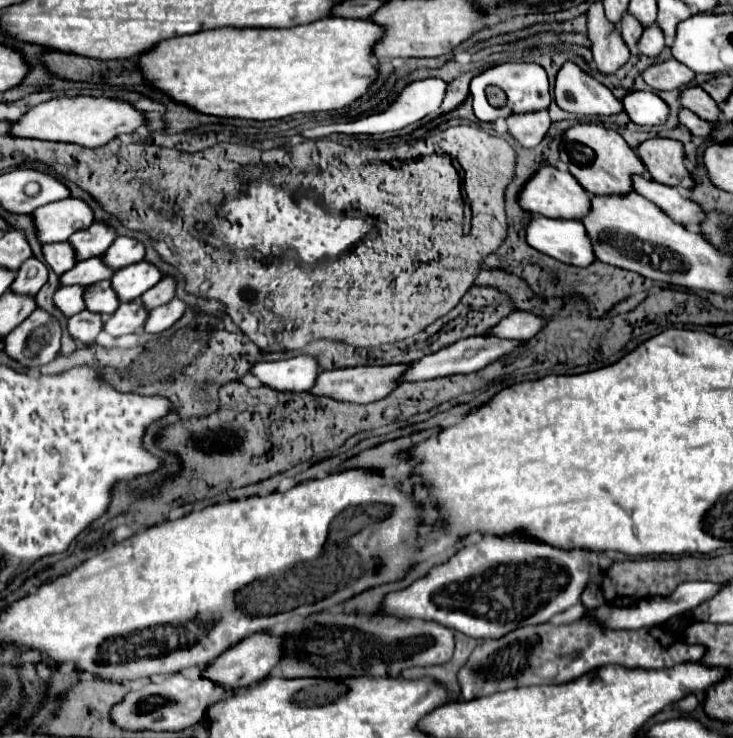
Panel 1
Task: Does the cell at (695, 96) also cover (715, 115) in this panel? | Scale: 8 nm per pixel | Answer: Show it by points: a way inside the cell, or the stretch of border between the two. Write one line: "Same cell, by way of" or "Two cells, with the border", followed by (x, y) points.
Same cell, by way of (713, 112)

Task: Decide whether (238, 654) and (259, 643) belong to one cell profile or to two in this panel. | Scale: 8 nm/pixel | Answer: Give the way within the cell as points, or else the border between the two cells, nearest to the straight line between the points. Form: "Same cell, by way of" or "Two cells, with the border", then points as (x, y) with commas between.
Same cell, by way of (250, 649)

